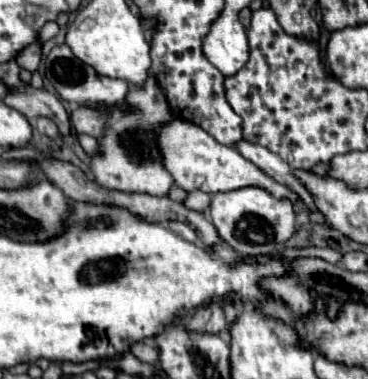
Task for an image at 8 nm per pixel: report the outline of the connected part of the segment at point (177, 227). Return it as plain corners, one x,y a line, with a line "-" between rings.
169,221
169,225
167,225
171,231
175,231
179,237
183,237
185,241
191,241
191,243
195,243
197,241
197,235
195,235
195,231
189,227
189,225
185,225
185,223
179,223
179,221

